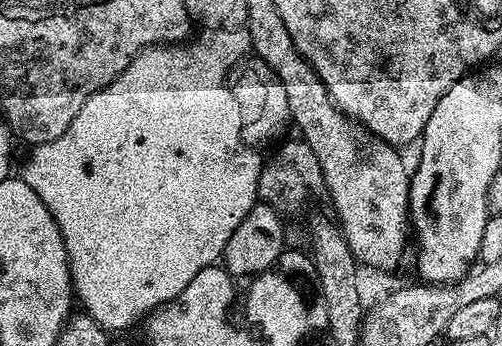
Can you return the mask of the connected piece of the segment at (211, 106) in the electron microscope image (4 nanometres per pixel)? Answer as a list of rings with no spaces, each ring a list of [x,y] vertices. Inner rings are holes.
[[[245,28],[236,30],[215,30],[212,37],[214,42],[194,42],[189,44],[155,44],[142,53],[135,56],[135,58],[128,64],[128,68],[124,68],[124,72],[116,80],[112,80],[100,92],[96,92],[84,104],[84,108],[80,108],[80,112],[76,116],[76,120],[72,120],[72,124],[68,124],[68,128],[64,132],[64,136],[56,136],[56,140],[45,142],[39,146],[33,147],[29,152],[30,155],[26,158],[26,167],[20,171],[22,181],[28,184],[28,188],[32,188],[32,192],[36,192],[36,196],[40,196],[40,200],[44,200],[44,208],[48,208],[48,212],[52,212],[52,216],[56,220],[56,224],[60,228],[60,236],[64,236],[64,248],[68,252],[68,260],[70,261],[70,279],[74,285],[74,292],[79,303],[83,302],[85,313],[92,316],[92,320],[109,324],[109,322],[138,322],[141,323],[143,319],[154,313],[155,310],[163,307],[168,302],[175,301],[184,292],[184,288],[188,288],[188,284],[192,284],[192,276],[196,276],[196,272],[200,272],[204,268],[215,265],[221,259],[224,248],[228,244],[228,240],[232,240],[232,232],[236,232],[236,228],[240,228],[240,220],[244,220],[244,216],[248,216],[248,212],[259,201],[258,197],[258,181],[260,180],[261,168],[263,166],[263,159],[259,151],[244,144],[240,138],[240,113],[239,109],[234,103],[233,92],[228,85],[228,75],[231,73],[230,65],[241,56],[242,53],[251,49],[249,32]]]

